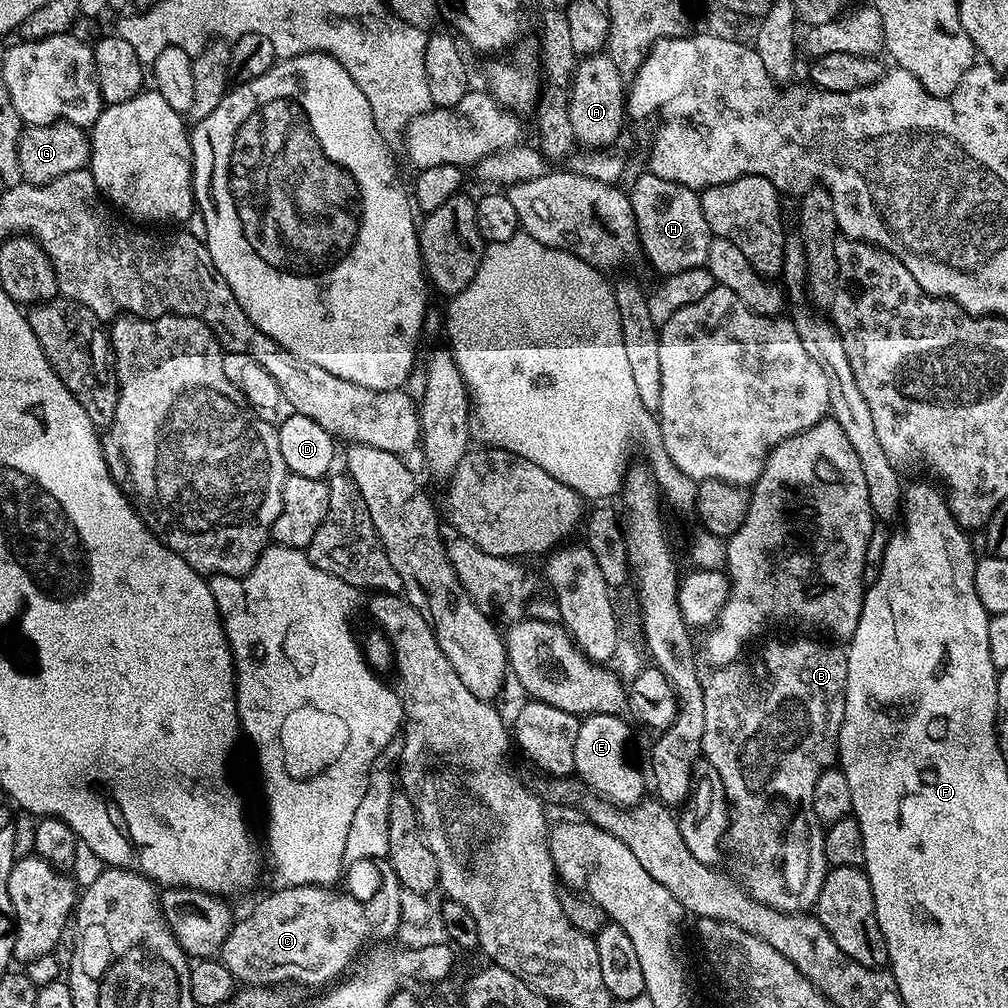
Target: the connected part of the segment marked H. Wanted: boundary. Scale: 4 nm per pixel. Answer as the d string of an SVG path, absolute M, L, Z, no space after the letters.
M644 172L630 188L629 200L635 214L637 232L643 255L660 271L661 275L682 272L707 263L709 248L713 242L709 223L702 213L699 193L680 183L658 178Z

